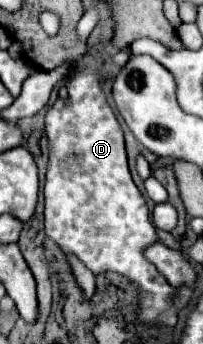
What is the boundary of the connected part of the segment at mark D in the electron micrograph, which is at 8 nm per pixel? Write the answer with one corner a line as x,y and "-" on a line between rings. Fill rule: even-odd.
91,53
91,55
85,55
83,61
89,65
89,69
85,69
85,67
75,67
75,69
79,69
79,73
75,73
75,77
71,79
71,83
67,85
69,99
67,99
67,101
57,99
57,103
49,109
49,113
47,113
47,117
45,117
45,131
47,131
47,137
49,137
49,149
51,149
51,155
49,155
49,171
47,171
45,191
43,191
43,195
45,195
45,235
47,235
49,239
53,239
53,241
63,249
63,253
73,253
73,255
77,255
93,273
115,271
115,273
119,273
119,275
129,277
129,279
131,279
133,283
137,283
139,289
141,289
141,305
139,305
137,317
139,317
141,321
147,321
147,323
163,323
163,325
173,327
173,325
177,323
177,311
175,311
173,303
171,303
171,297
173,297
173,293
175,293
175,287
171,287
171,285
167,283
167,279
155,269
155,265
151,265
151,263
141,255
141,251
143,251
149,243
155,243
155,241
157,241
157,235
155,235
153,223
149,221
149,211
147,211
145,199
141,197
141,193
139,193
139,189
135,187
135,183
133,183
133,179
131,179
131,173
129,173
127,153
125,153
125,143
123,143
123,131
121,131
121,127
119,127
119,123
117,123
113,111
109,109
109,105
107,105
107,101
105,101
105,95
101,93
101,85
99,85
99,77
97,77
99,59
95,57
95,53

